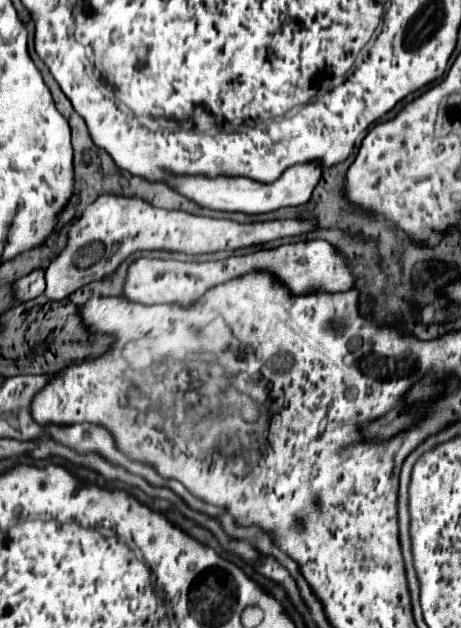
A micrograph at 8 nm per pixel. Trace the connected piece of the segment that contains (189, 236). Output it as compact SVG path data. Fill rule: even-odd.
M101 196L93 202L93 206L87 206L87 214L71 228L69 232L69 244L67 248L51 262L51 266L45 272L47 278L47 298L51 300L63 300L75 290L87 286L93 280L101 280L109 274L113 274L129 256L135 252L153 252L153 250L165 250L165 252L183 252L189 256L199 254L213 254L213 252L231 252L239 248L249 248L257 244L267 244L271 240L297 236L303 232L311 232L317 228L317 222L313 218L309 220L269 220L269 222L255 222L255 224L239 224L233 220L215 220L205 216L195 216L187 212L169 212L155 206L147 206L145 200L139 198L125 198L125 196Z

